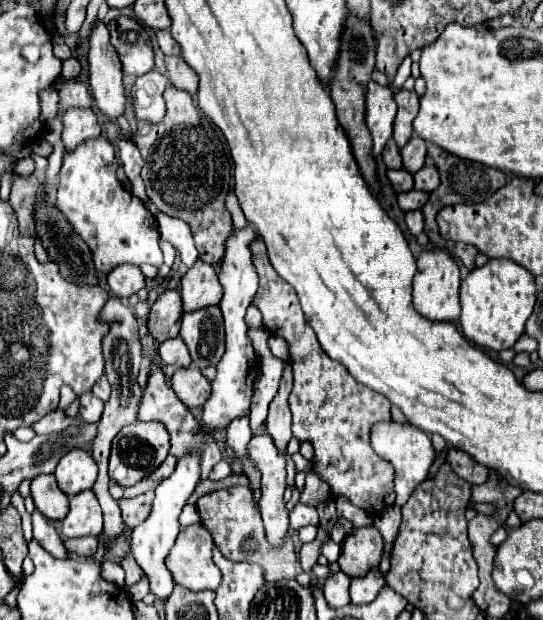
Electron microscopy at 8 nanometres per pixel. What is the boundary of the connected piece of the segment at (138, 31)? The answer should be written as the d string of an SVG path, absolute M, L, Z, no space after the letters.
M118 16L110 22L112 46L120 54L124 74L142 76L154 68L154 52L150 38L140 22L128 16Z

